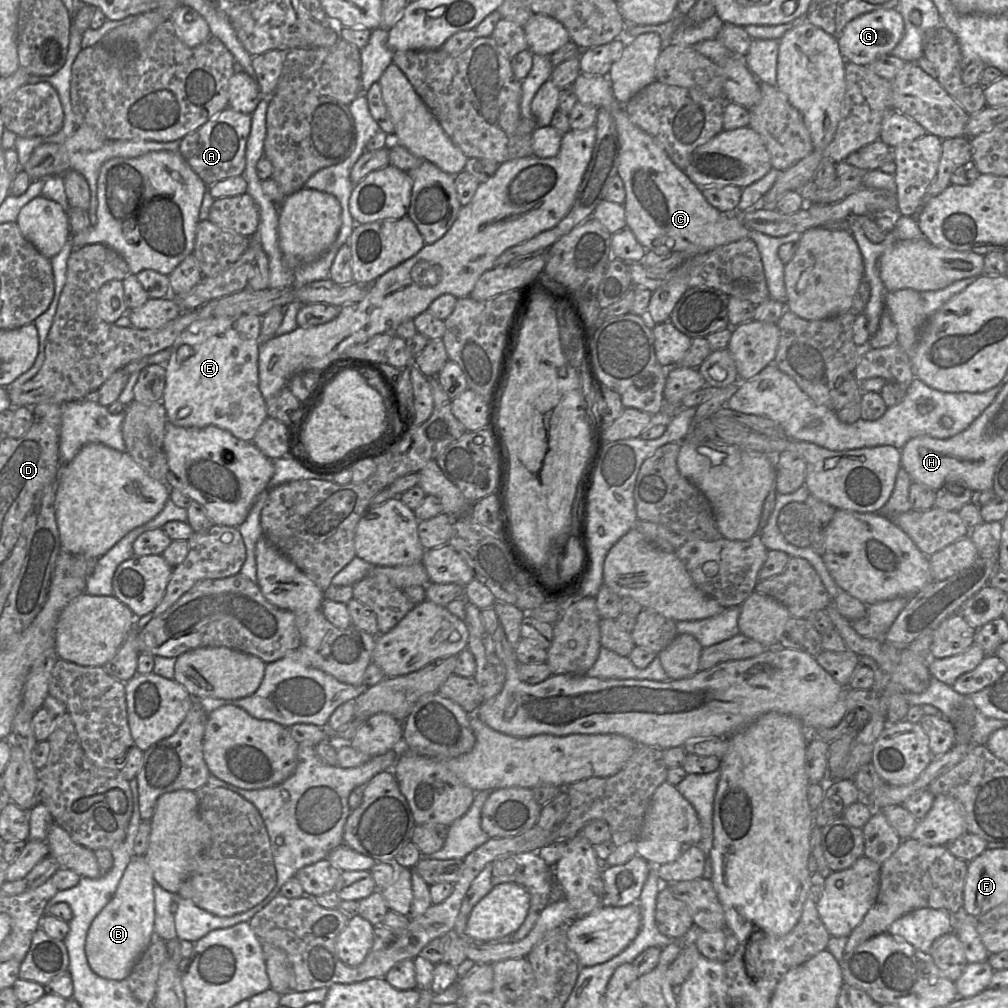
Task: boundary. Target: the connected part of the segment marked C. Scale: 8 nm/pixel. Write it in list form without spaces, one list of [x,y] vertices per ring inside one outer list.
[[[580,73],[573,86],[578,102],[598,109],[607,109],[615,121],[621,145],[617,174],[623,180],[626,190],[624,203],[626,223],[638,242],[647,251],[655,252],[658,255],[667,255],[678,251],[686,253],[689,257],[694,257],[718,246],[749,237],[750,229],[743,226],[734,214],[723,213],[713,207],[703,196],[702,189],[683,170],[678,168],[663,148],[649,134],[631,122],[625,111],[625,104],[621,104],[615,98],[608,77]]]

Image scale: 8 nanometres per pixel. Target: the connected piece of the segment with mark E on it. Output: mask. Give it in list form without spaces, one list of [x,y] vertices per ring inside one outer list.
[[[253,314],[197,320],[175,339],[165,366],[166,383],[161,400],[170,423],[186,428],[214,425],[229,431],[236,438],[252,441],[268,417],[258,379],[261,320],[261,316]]]

